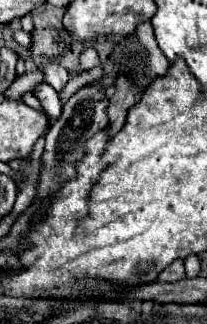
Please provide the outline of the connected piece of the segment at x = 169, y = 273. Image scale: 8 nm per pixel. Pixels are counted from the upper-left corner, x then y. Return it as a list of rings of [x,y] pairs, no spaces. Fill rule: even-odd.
[[[175,260],[171,262],[161,274],[159,274],[159,282],[177,282],[185,278],[185,268],[183,268],[183,260]]]

